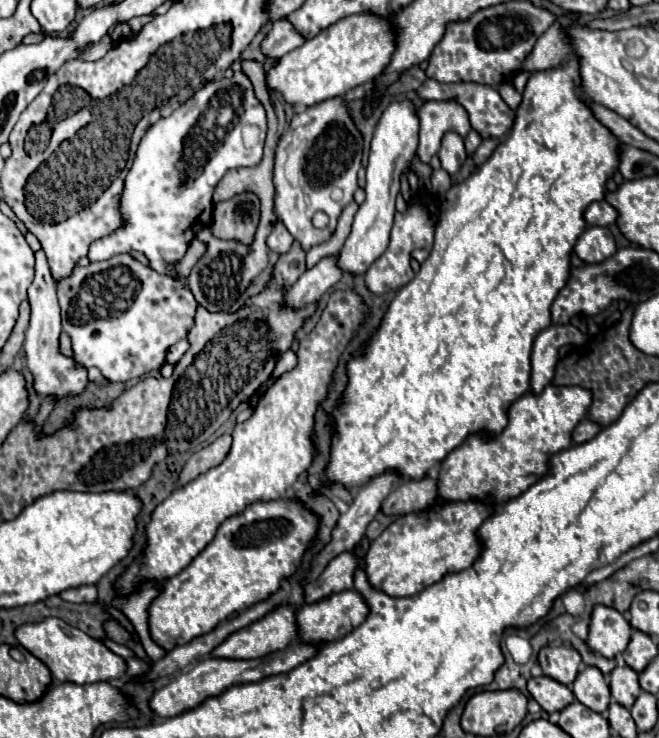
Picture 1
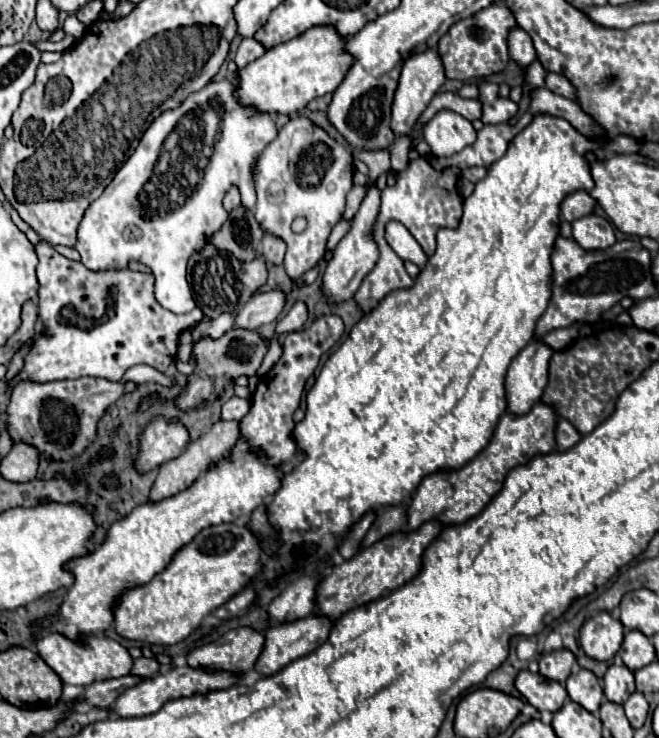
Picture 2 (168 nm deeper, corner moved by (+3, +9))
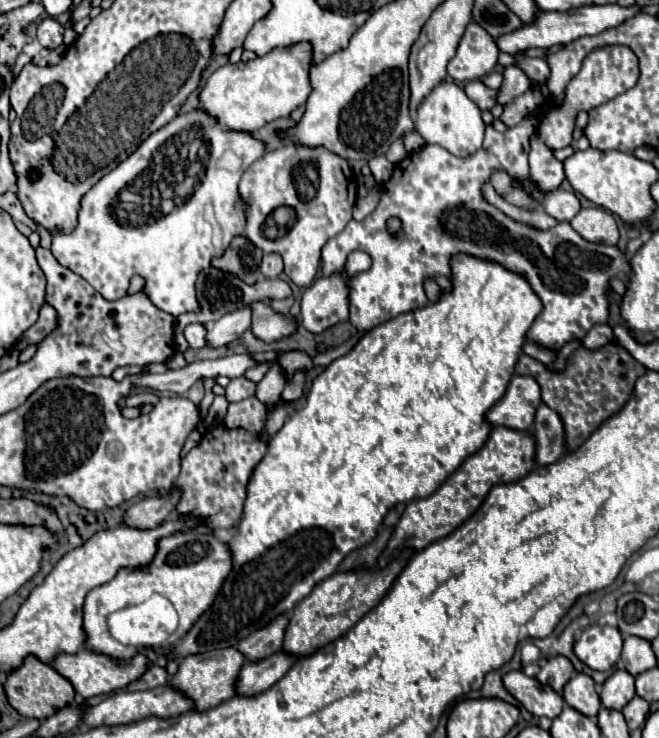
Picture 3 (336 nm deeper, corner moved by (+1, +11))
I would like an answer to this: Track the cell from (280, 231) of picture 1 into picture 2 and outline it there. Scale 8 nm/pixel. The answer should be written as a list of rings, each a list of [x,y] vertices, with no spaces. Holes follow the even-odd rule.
[[[265,233],[263,245],[261,245],[261,255],[263,255],[267,265],[281,265],[283,255],[285,255],[285,243],[279,237]]]

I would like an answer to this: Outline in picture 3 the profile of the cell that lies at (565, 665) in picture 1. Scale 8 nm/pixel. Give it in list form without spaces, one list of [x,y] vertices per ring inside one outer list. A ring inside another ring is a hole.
[[[555,655],[551,659],[547,659],[547,663],[541,667],[541,671],[537,673],[539,683],[553,687],[557,693],[561,693],[563,685],[573,677],[575,669],[571,665],[571,661],[563,655]]]

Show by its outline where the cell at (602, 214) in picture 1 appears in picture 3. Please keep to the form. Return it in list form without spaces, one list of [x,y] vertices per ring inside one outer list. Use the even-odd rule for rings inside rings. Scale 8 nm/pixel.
[[[555,191],[555,193],[549,193],[545,197],[543,207],[557,221],[571,221],[575,217],[575,213],[579,213],[581,203],[579,203],[579,197],[575,193]]]

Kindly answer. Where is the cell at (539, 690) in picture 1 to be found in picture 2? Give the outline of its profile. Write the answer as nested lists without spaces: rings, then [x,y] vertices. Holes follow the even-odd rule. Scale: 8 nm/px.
[[[521,671],[515,677],[517,691],[537,709],[537,711],[559,711],[567,699],[567,691],[561,683],[549,681],[531,671]]]

